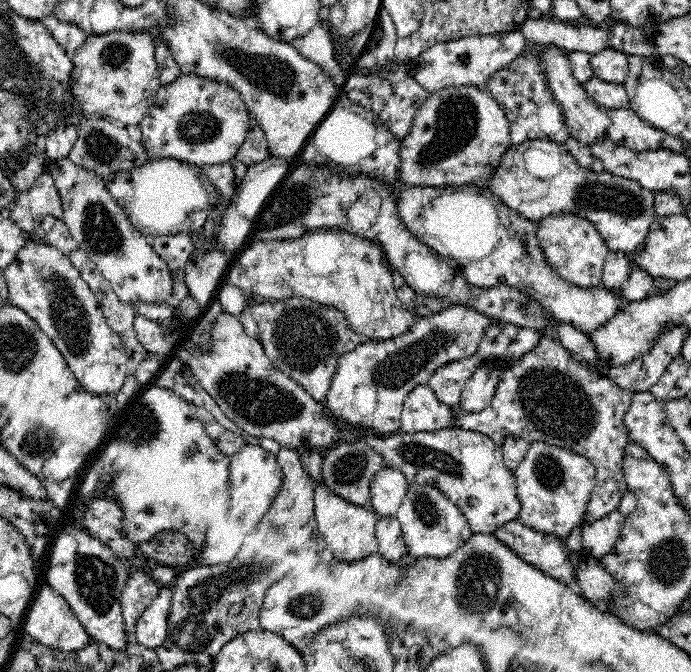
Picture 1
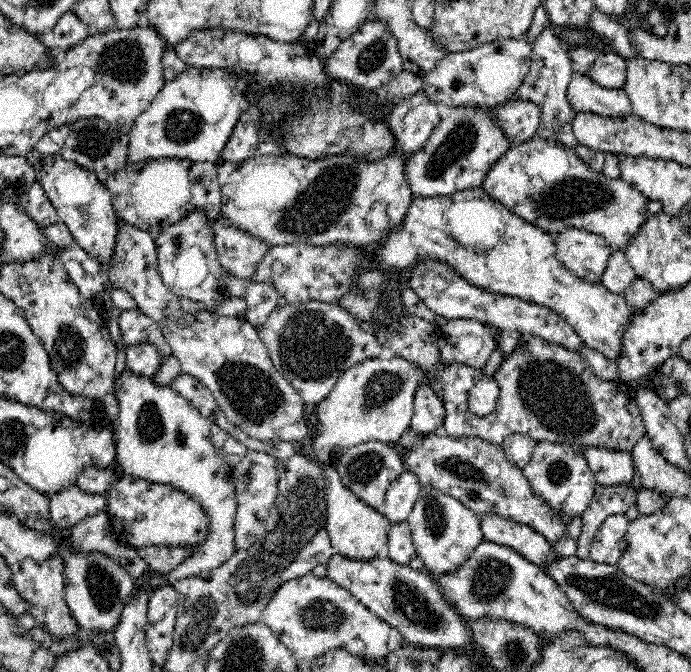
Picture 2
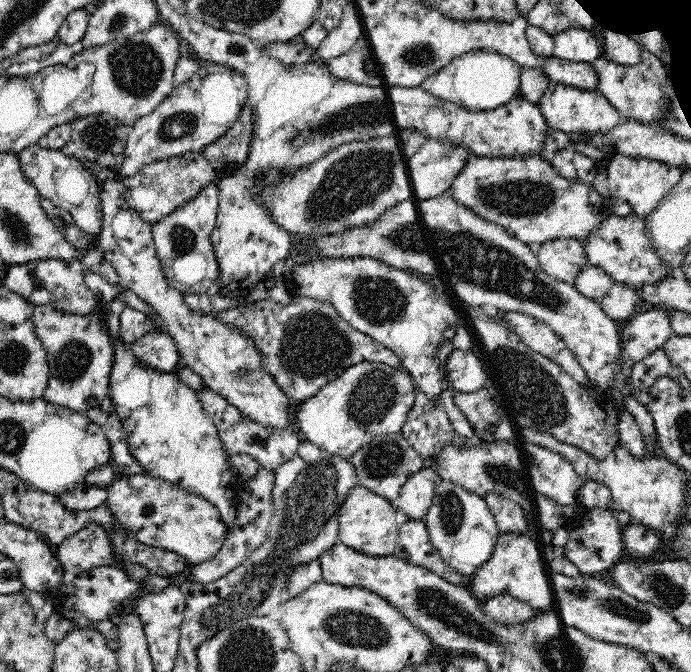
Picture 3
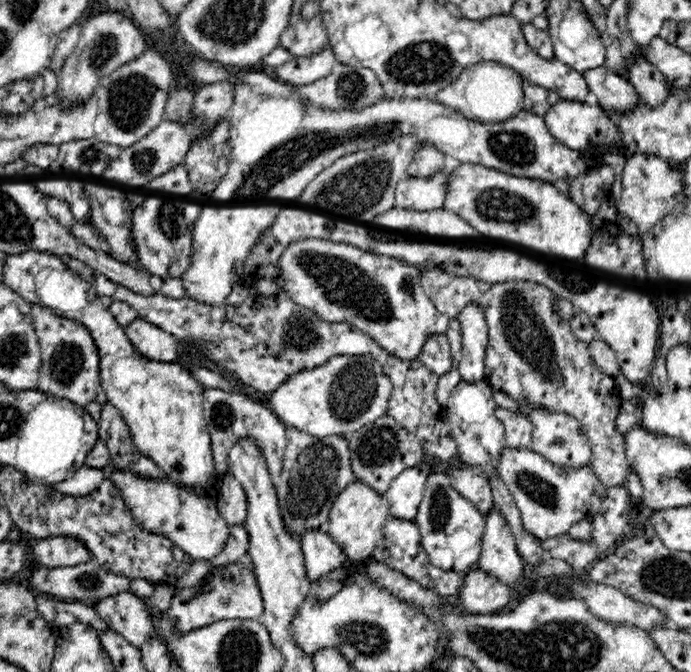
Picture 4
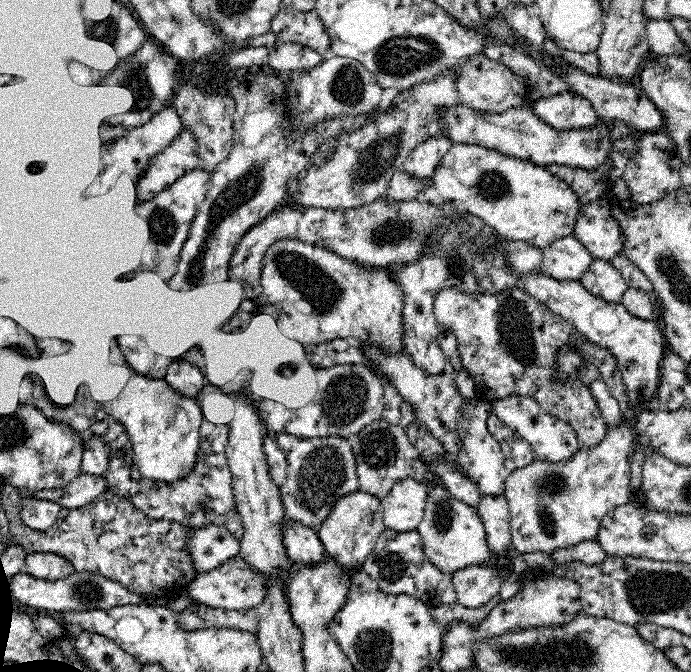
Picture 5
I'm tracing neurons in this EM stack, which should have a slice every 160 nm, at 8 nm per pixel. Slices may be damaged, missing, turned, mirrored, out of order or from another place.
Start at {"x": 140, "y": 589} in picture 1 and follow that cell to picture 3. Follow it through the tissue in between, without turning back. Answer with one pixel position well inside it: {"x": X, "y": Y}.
{"x": 137, "y": 671}

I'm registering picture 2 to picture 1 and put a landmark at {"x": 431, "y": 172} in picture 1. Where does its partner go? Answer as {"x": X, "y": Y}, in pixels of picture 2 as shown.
{"x": 446, "y": 180}

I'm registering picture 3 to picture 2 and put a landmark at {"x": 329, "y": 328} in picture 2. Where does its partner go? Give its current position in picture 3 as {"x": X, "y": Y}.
{"x": 338, "y": 325}

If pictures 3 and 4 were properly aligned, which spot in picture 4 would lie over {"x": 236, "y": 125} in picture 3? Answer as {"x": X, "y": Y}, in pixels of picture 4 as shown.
{"x": 223, "y": 147}

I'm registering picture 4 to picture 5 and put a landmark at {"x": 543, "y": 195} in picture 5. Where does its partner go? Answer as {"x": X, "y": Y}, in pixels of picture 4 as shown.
{"x": 540, "y": 216}

